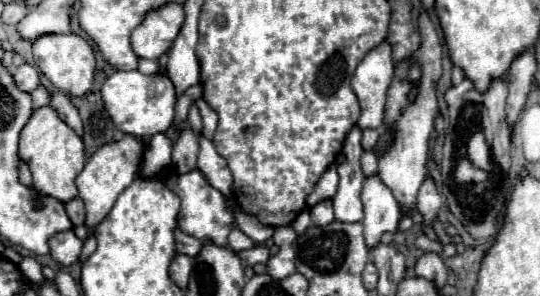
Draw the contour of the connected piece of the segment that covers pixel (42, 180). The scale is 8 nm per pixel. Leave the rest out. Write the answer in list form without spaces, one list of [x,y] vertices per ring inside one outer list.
[[[43,106],[31,114],[19,136],[19,158],[29,166],[37,192],[55,196],[61,202],[69,202],[77,196],[75,178],[85,166],[85,146],[83,140],[59,118],[55,108]]]

